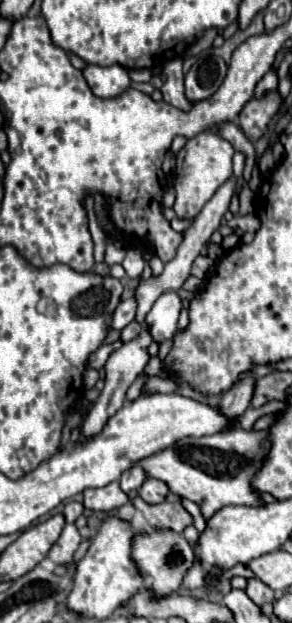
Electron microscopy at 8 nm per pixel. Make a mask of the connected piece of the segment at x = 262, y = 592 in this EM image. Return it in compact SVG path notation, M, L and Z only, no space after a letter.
M252 578L248 580L248 588L246 588L246 594L250 596L250 600L258 606L268 606L274 602L274 590L268 588L266 584L262 584L258 578Z

